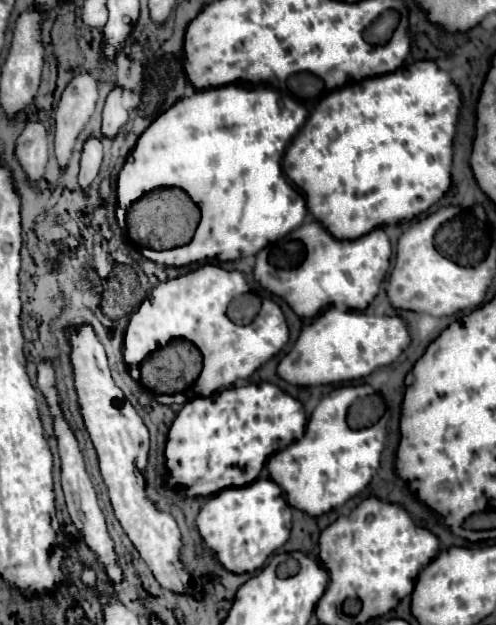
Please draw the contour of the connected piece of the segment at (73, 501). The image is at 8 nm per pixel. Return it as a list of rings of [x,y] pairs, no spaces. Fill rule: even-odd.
[[[43,359],[37,365],[37,387],[39,387],[41,395],[45,397],[45,401],[49,405],[49,413],[53,417],[53,431],[55,431],[57,449],[59,449],[59,455],[61,455],[61,485],[63,485],[63,493],[65,493],[69,515],[71,515],[73,523],[77,525],[77,529],[81,531],[81,535],[85,537],[87,545],[99,555],[99,561],[105,565],[107,577],[111,581],[119,581],[123,573],[121,573],[121,569],[117,565],[117,553],[115,553],[113,541],[111,541],[111,537],[107,533],[103,513],[101,513],[101,509],[97,505],[97,495],[95,495],[93,483],[89,479],[89,473],[85,471],[85,463],[83,463],[83,455],[81,455],[81,449],[79,449],[79,441],[77,441],[73,429],[69,427],[69,423],[65,419],[65,413],[61,409],[61,399],[59,399],[59,391],[57,391],[57,375],[55,375],[55,367],[53,367],[51,359]]]

